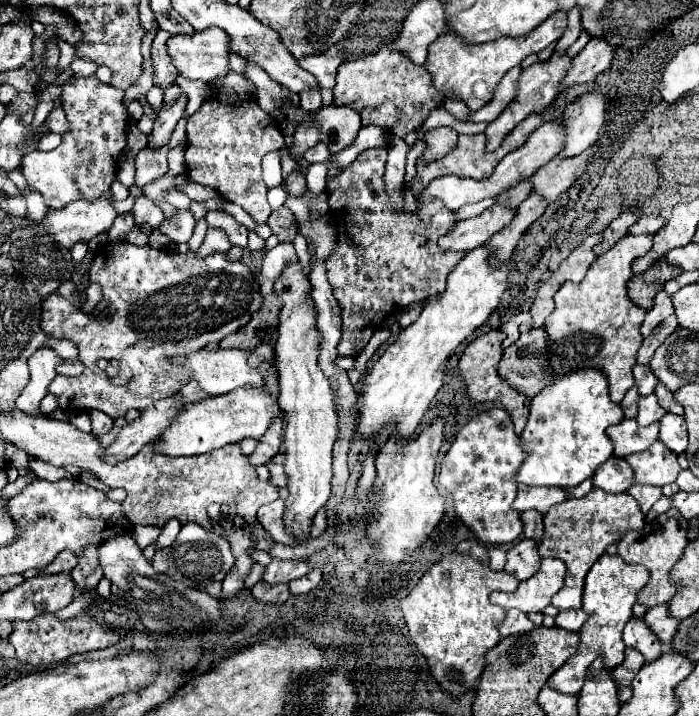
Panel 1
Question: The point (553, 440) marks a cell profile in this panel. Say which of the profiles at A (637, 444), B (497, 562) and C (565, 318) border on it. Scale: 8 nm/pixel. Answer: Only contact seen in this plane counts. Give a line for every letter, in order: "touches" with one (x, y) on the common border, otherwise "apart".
A: touches (609, 436)
B: apart
C: touches (601, 372)

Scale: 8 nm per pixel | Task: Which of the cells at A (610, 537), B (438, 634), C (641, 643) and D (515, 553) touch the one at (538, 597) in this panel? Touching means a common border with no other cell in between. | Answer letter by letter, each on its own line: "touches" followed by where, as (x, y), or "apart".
A: touches (564, 576)
B: touches (501, 591)
C: apart
D: touches (535, 573)

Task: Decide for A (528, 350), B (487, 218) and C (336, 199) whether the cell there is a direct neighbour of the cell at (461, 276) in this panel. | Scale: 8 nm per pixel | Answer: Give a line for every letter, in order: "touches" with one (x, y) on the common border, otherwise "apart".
A: apart
B: touches (476, 246)
C: touches (447, 275)

